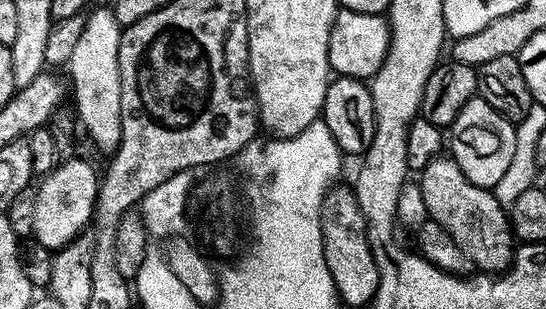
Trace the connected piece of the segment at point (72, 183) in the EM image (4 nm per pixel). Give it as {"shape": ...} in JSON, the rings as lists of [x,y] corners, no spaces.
{"shape":[[[83,158],[61,163],[43,182],[38,195],[38,223],[34,236],[39,243],[53,250],[59,250],[75,244],[85,235],[84,232],[98,216],[100,207],[101,177]]]}

